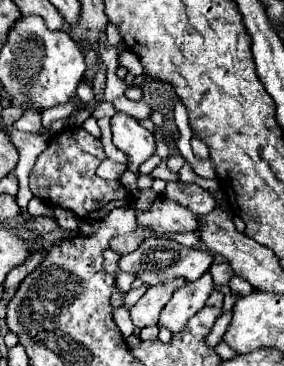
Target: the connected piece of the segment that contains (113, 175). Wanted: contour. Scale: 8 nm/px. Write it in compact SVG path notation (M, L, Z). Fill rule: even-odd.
M104 160L100 166L98 166L98 170L96 170L96 174L100 176L100 178L104 178L104 180L120 180L120 176L126 172L126 166L124 164L120 164L120 162L114 162L114 160Z

